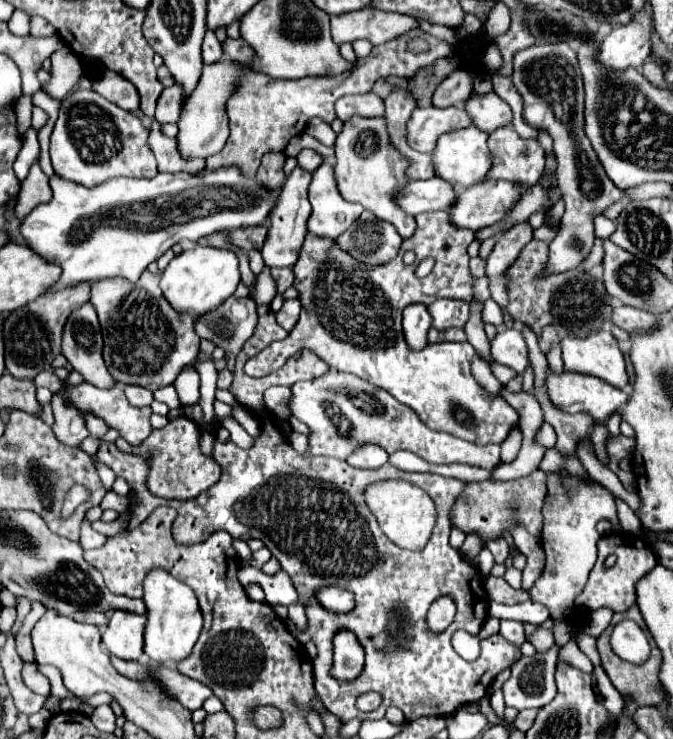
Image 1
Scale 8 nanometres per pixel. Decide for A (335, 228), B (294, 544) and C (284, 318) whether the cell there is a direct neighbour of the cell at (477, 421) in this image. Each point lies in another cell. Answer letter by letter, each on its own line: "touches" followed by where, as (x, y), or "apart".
A: touches (320, 237)
B: touches (285, 362)
C: touches (299, 314)

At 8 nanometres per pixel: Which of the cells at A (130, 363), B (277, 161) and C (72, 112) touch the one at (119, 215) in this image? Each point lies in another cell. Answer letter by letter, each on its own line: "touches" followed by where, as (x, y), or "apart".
A: touches (120, 278)
B: touches (263, 186)
C: touches (105, 180)

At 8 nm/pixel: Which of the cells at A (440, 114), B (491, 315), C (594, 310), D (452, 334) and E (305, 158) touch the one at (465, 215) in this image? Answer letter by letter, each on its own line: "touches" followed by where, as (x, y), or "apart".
A: apart
B: apart
C: apart
D: apart
E: apart

